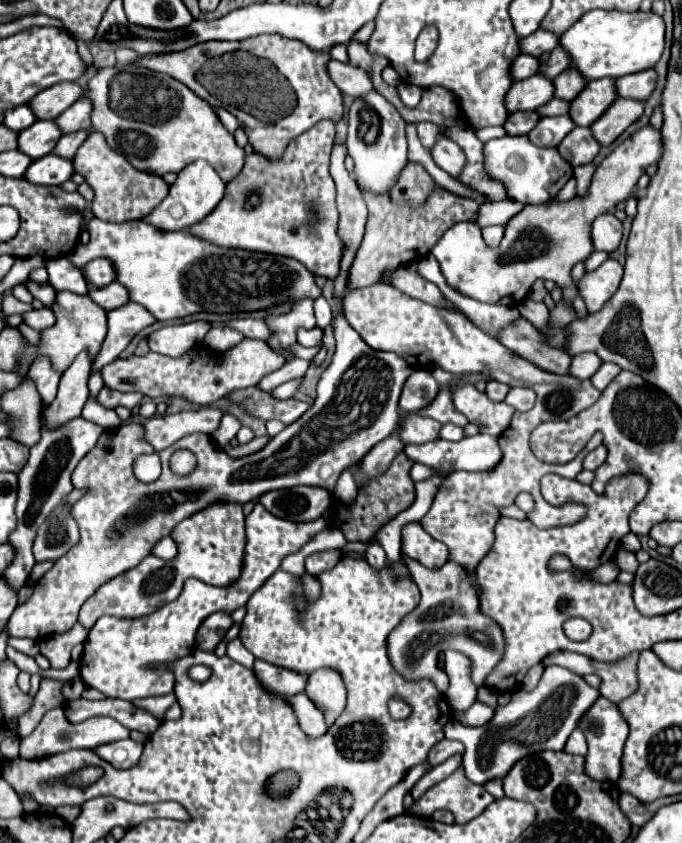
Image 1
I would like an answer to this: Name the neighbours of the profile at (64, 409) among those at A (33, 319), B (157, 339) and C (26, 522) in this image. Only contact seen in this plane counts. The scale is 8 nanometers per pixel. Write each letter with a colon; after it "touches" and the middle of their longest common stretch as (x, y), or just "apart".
A: apart
B: apart
C: touches (63, 423)

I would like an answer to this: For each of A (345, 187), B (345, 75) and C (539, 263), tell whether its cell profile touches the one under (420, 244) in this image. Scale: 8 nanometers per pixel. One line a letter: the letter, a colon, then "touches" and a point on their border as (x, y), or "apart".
A: touches (361, 240)
B: apart
C: touches (448, 229)

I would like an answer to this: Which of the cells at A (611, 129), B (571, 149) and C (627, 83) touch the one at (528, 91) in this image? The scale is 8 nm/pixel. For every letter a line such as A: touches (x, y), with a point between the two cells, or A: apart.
A: apart
B: apart
C: apart

